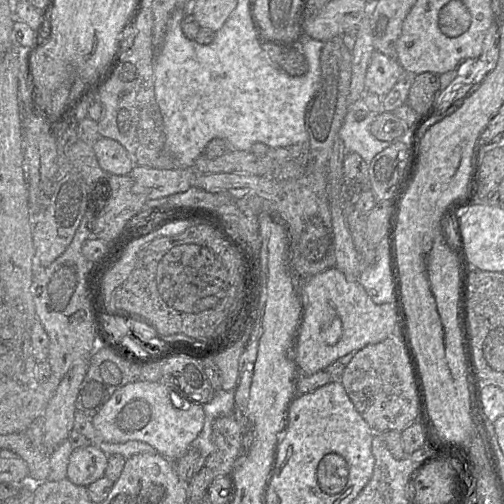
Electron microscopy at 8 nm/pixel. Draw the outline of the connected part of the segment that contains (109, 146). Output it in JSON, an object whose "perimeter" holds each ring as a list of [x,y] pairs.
{"perimeter":[[[100,137],[93,150],[103,170],[115,175],[129,175],[135,166],[127,150],[116,140]]]}

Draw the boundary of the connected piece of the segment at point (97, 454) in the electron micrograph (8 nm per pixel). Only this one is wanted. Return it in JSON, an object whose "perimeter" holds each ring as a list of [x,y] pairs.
{"perimeter":[[[97,445],[73,449],[67,478],[76,485],[88,487],[105,476],[107,464],[108,456]]]}

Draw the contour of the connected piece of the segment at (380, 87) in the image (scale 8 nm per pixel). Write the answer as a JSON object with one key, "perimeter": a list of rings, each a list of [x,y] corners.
{"perimeter":[[[374,50],[366,71],[365,89],[380,97],[384,97],[389,93],[404,72],[405,70],[397,59],[390,58]]]}

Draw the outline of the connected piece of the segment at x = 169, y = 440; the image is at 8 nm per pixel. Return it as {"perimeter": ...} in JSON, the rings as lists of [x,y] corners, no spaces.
{"perimeter":[[[137,380],[117,390],[91,422],[105,442],[142,441],[172,462],[182,458],[204,425],[203,405],[191,402],[162,382]]]}

